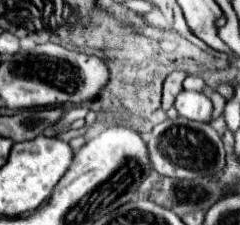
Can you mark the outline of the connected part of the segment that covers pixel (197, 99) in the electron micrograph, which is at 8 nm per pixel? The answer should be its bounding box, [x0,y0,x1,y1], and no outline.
[174,91,212,123]

